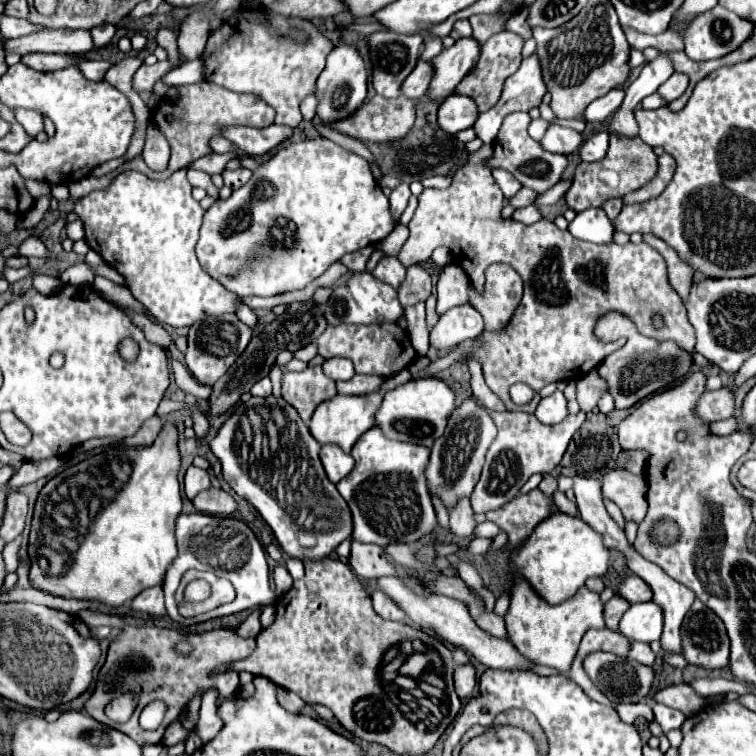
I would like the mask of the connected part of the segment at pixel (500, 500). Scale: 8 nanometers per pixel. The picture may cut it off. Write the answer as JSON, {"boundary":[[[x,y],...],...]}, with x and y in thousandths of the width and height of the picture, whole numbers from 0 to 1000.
{"boundary":[[[672,542],[651,545],[651,553],[659,563],[659,577],[643,601],[635,638],[630,640],[622,656],[624,675],[632,680],[643,680],[646,675],[656,675],[659,669],[667,669],[688,651],[688,646],[704,627],[730,624],[741,614],[754,579],[770,563],[772,545],[767,542],[765,548],[749,550],[743,558],[730,563],[717,561],[706,548],[696,548],[696,545],[672,545]]]}

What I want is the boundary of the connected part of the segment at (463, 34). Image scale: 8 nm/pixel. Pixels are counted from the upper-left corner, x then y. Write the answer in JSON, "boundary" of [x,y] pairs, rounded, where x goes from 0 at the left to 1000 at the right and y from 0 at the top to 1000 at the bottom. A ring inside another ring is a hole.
{"boundary":[[[606,26],[606,29],[601,32],[598,42],[595,42],[595,48],[598,48],[601,53],[606,53],[606,50],[619,50],[622,45],[624,45],[624,37],[622,37],[622,29],[619,29],[619,26]]]}

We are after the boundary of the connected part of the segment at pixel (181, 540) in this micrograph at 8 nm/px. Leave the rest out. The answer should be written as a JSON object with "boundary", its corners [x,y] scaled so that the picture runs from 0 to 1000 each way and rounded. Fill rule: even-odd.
{"boundary":[[[238,680],[233,685],[233,712],[235,712],[235,738],[222,751],[217,765],[217,788],[220,788],[221,813],[231,823],[241,827],[265,825],[280,817],[304,815],[312,810],[320,810],[325,804],[336,807],[341,802],[357,799],[362,794],[362,780],[357,775],[357,754],[352,746],[352,733],[344,717],[339,714],[336,704],[312,685],[294,685],[294,683],[278,683],[278,680]],[[262,751],[262,754],[280,754],[286,762],[302,765],[312,778],[312,791],[304,799],[288,802],[280,810],[265,812],[254,817],[243,817],[238,813],[230,783],[238,772],[238,765],[246,754]]]}

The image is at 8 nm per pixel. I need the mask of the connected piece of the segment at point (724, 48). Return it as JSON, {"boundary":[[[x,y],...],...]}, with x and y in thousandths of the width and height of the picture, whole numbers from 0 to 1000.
{"boundary":[[[944,8],[942,13],[923,19],[905,40],[905,69],[910,77],[926,82],[926,79],[942,79],[942,77],[952,77],[968,66],[974,66],[974,61],[979,61],[989,45],[995,45],[995,29],[987,24],[979,24],[976,19],[960,13],[958,8]]]}

